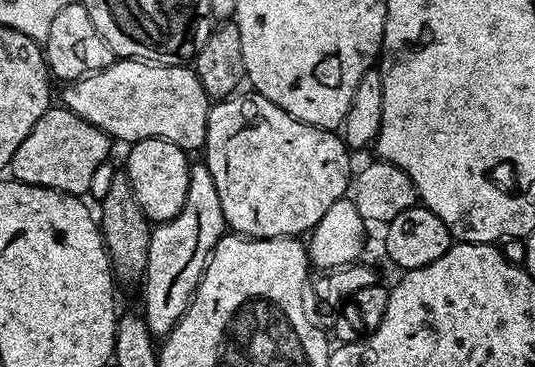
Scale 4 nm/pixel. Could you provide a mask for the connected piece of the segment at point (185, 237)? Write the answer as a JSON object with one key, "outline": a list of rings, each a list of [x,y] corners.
{"outline":[[[205,162],[191,163],[188,194],[184,194],[184,206],[180,206],[180,214],[171,220],[161,221],[151,231],[148,242],[148,266],[140,291],[141,311],[151,336],[164,338],[188,310],[212,250],[226,231],[220,194],[216,194],[216,182],[212,182],[208,166]]]}

